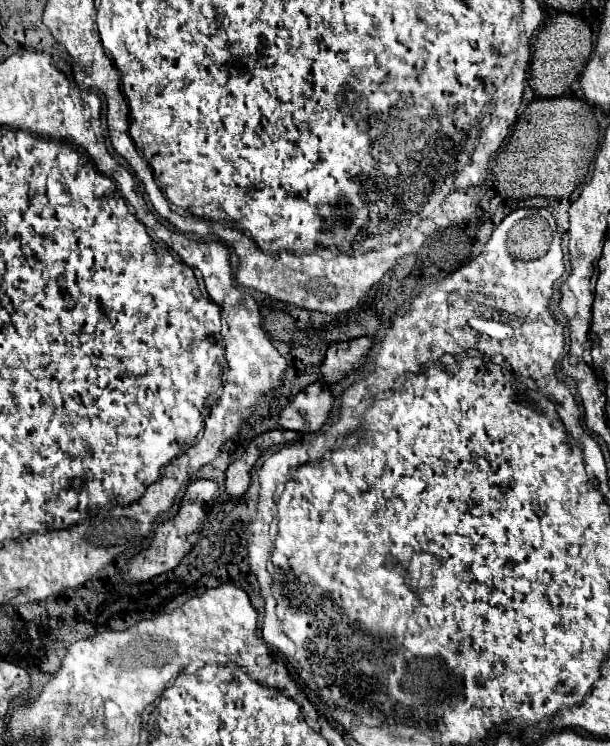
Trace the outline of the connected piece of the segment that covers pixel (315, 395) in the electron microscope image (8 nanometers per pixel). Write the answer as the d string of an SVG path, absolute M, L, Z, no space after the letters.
M320 382L310 384L294 396L292 402L280 412L278 426L294 432L316 432L328 418L332 408L332 394Z

